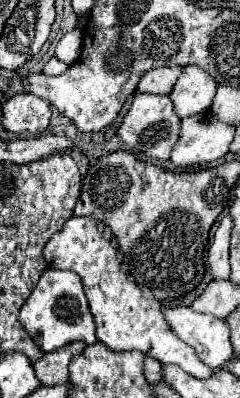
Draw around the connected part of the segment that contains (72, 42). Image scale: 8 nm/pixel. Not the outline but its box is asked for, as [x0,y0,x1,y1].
[56,29,82,65]

